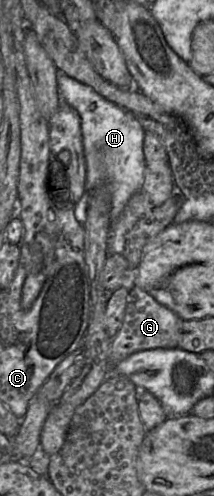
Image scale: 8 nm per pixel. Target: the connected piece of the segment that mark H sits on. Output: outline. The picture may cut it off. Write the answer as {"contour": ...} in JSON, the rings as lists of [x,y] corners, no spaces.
{"contour":[[[58,69],[56,81],[61,102],[72,107],[80,117],[86,167],[86,195],[99,187],[105,187],[109,191],[112,224],[120,216],[129,199],[141,190],[146,171],[143,153],[145,132],[130,113],[106,100],[90,86]]]}

